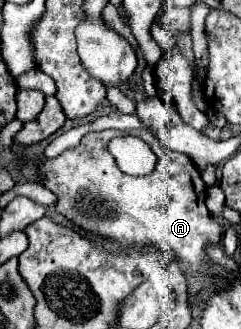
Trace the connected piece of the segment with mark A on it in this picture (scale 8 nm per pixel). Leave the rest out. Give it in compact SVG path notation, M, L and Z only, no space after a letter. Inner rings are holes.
M116 130L90 132L76 148L62 152L54 160L46 160L40 172L46 172L44 186L58 196L56 210L70 218L76 228L118 240L124 248L152 244L162 252L174 250L176 260L182 262L186 272L208 268L204 246L220 242L222 228L204 200L198 200L196 190L204 188L198 168L186 154L174 150L170 154L148 130L136 130L134 134L146 140L158 156L150 176L128 176L120 172L114 156L106 150L106 144L118 136Z

